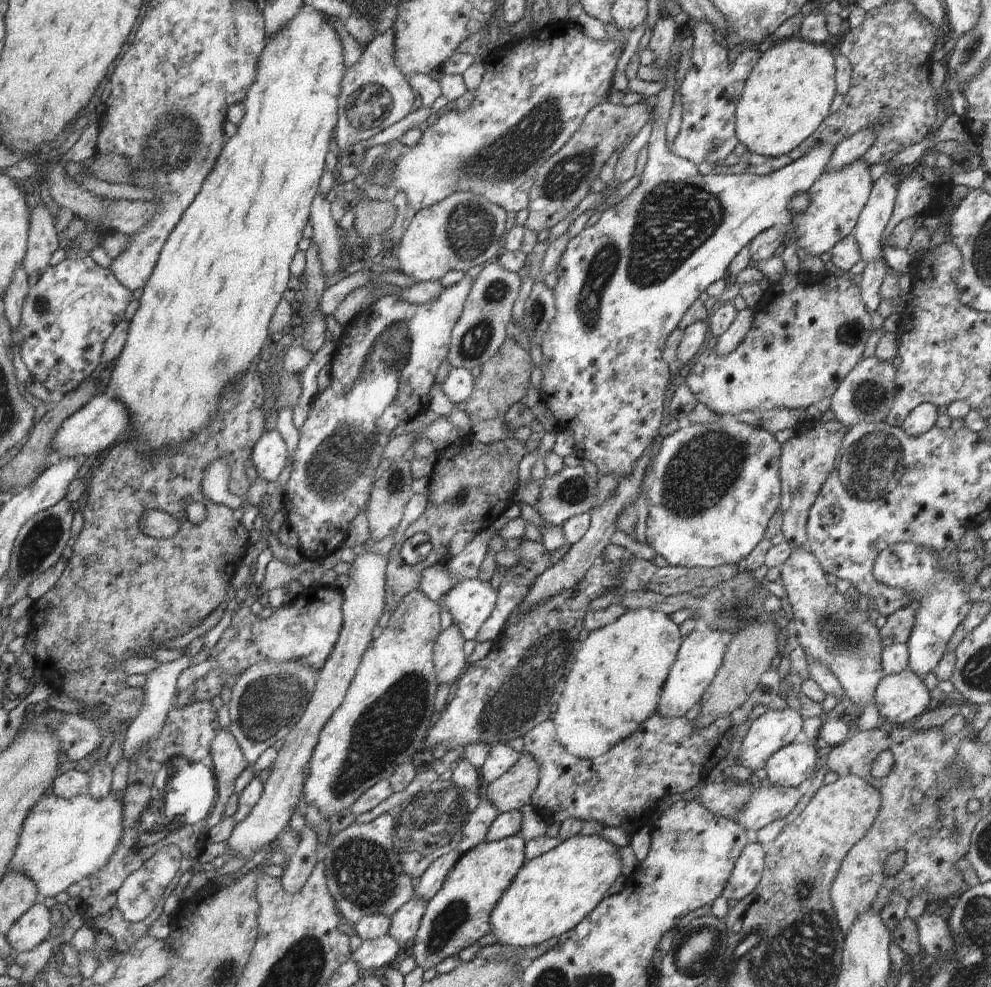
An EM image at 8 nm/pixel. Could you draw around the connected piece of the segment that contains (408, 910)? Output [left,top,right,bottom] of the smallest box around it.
[389,896,427,948]

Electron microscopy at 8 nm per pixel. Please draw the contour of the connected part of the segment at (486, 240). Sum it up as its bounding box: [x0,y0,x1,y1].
[397,191,506,283]

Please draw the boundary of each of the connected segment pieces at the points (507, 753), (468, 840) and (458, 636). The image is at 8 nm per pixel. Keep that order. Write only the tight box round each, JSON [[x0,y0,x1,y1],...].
[[479,744,521,784],[457,797,498,854],[432,624,468,686]]

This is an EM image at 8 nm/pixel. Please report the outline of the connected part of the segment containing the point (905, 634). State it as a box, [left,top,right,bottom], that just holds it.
[879,605,916,647]

